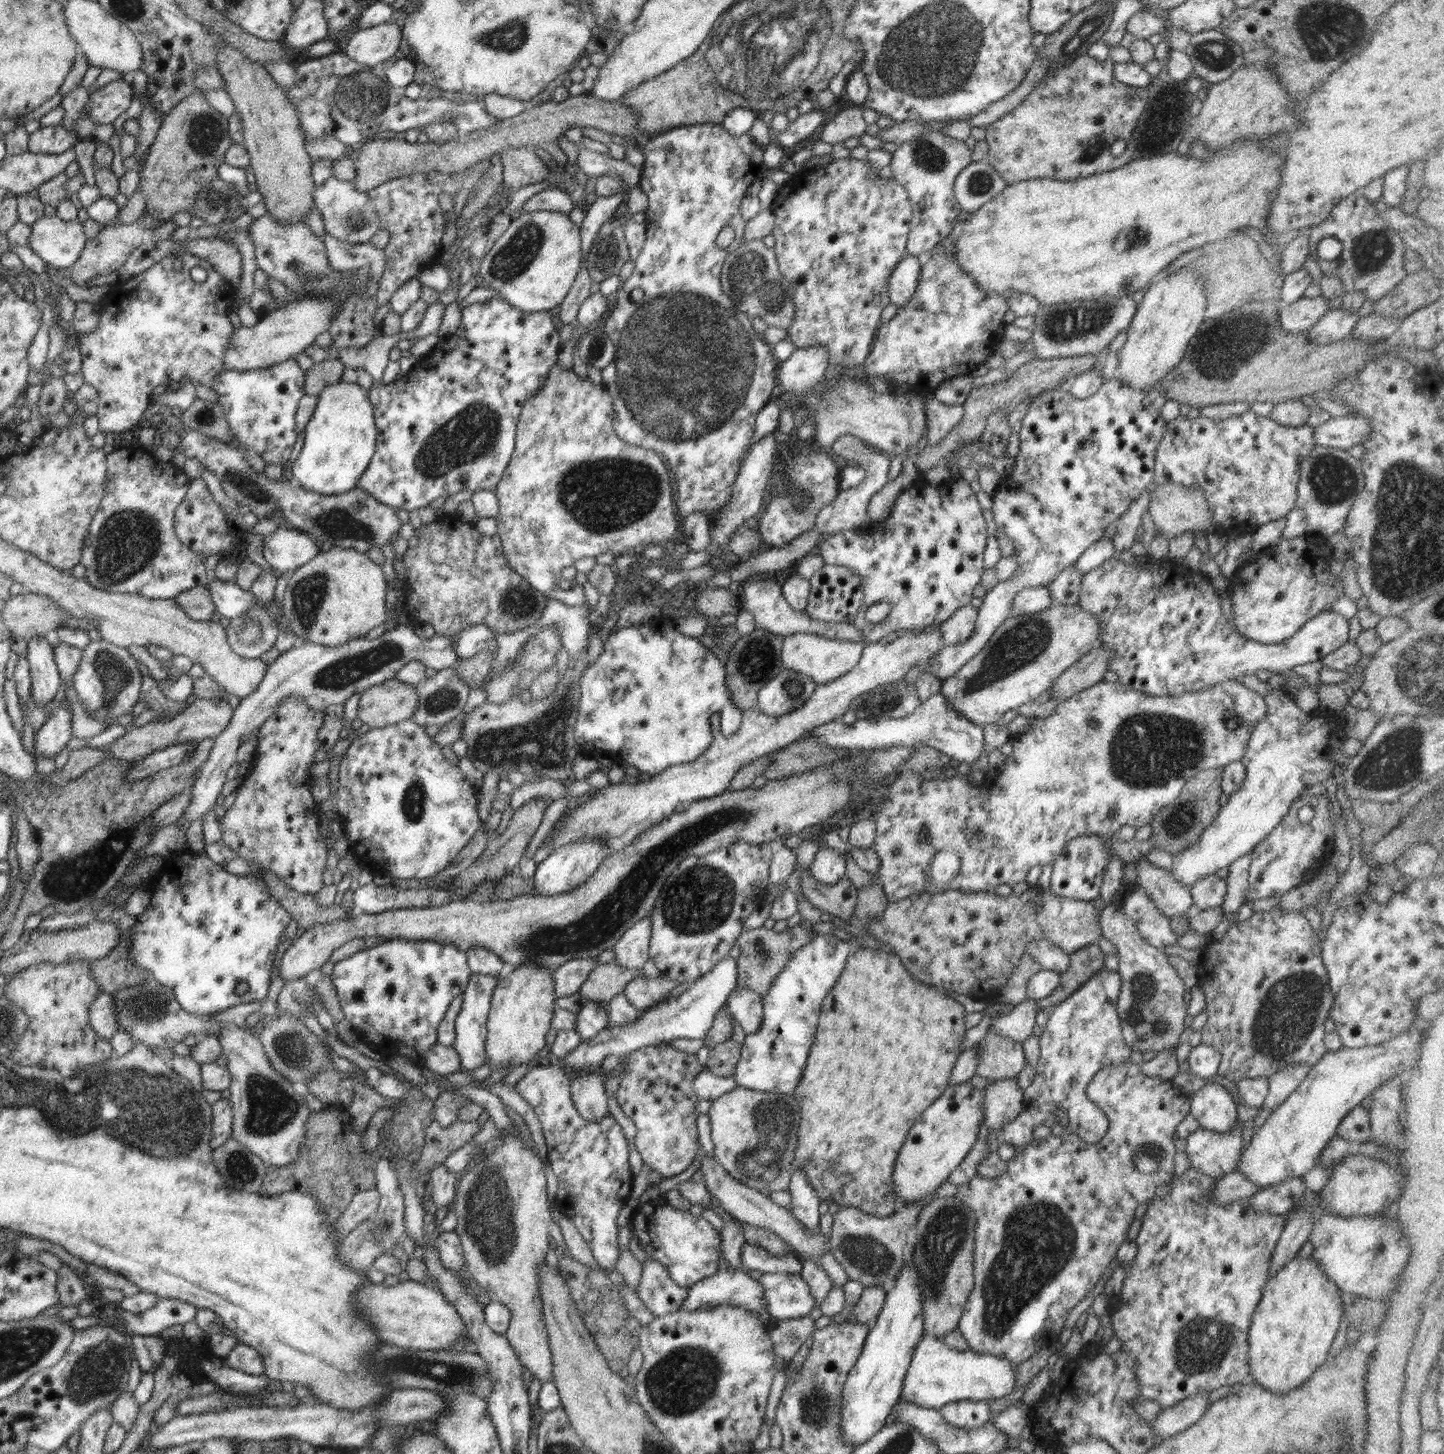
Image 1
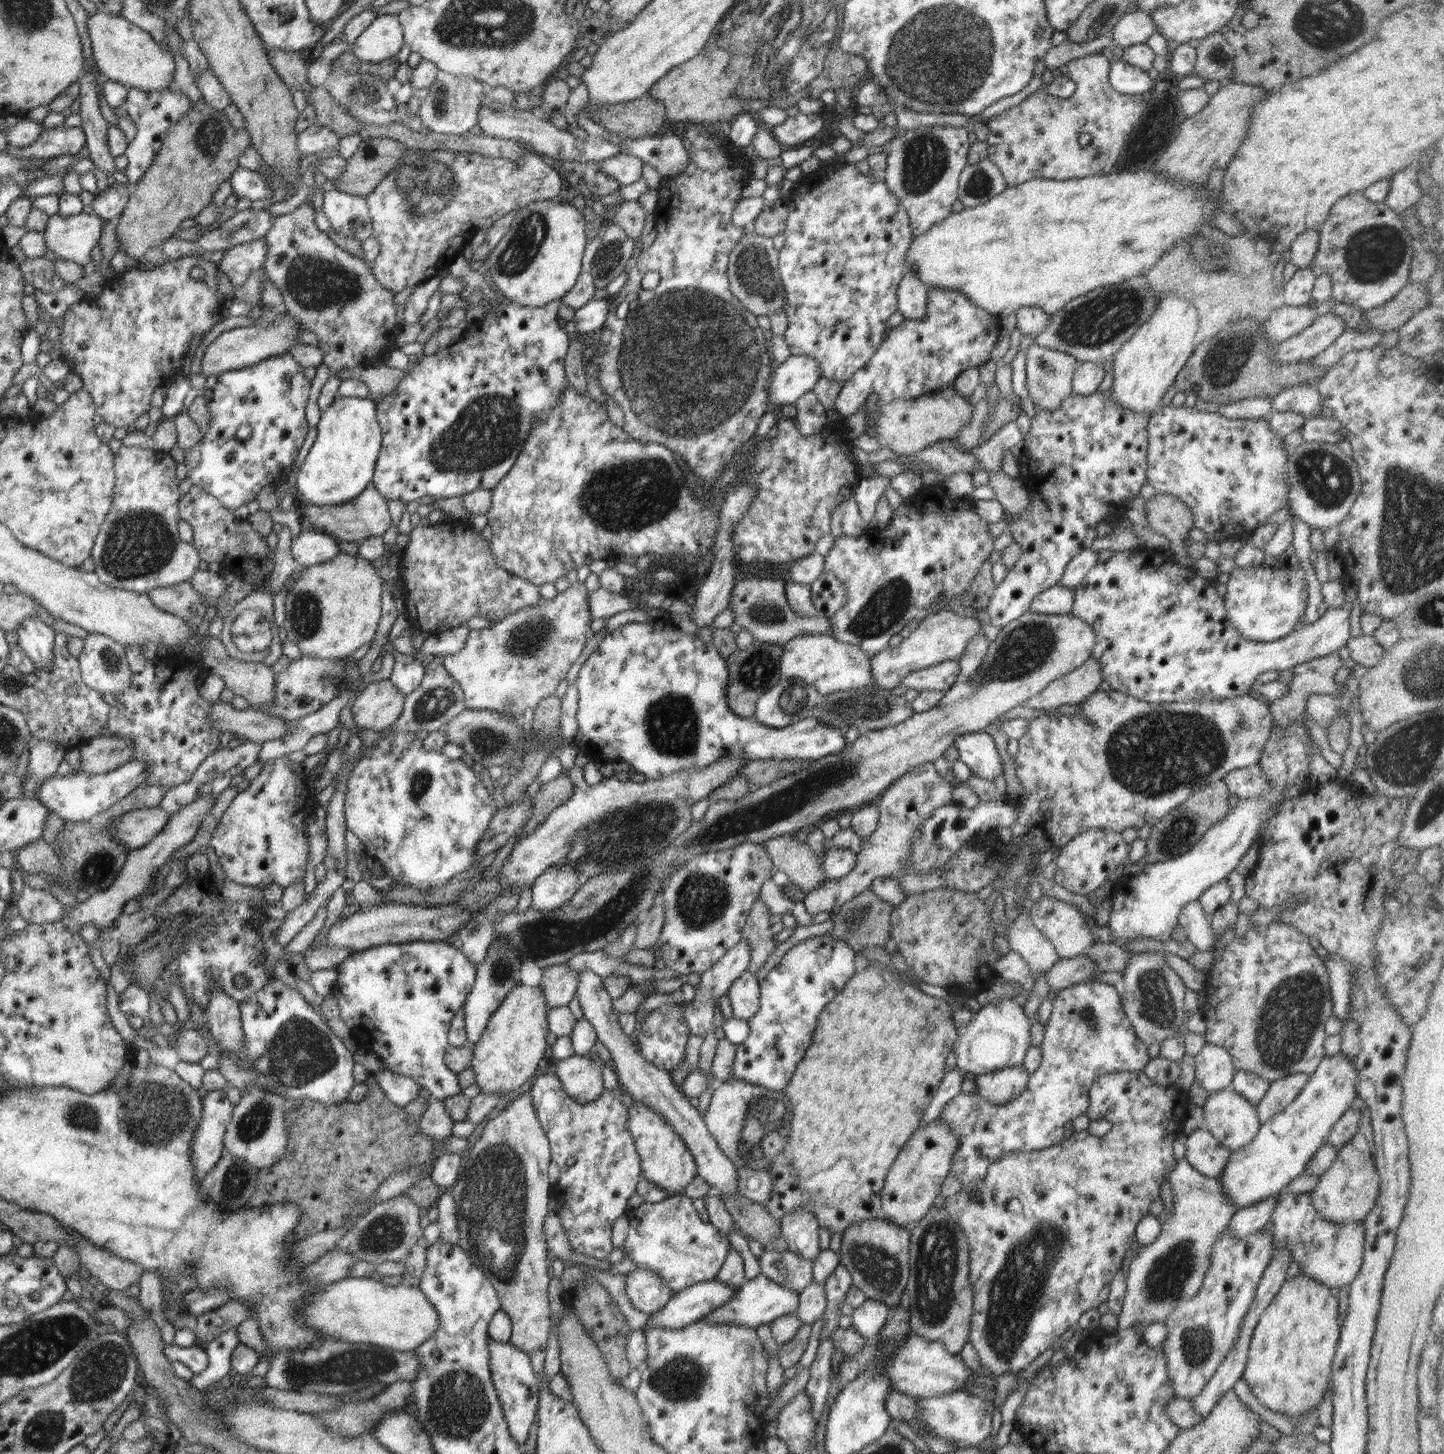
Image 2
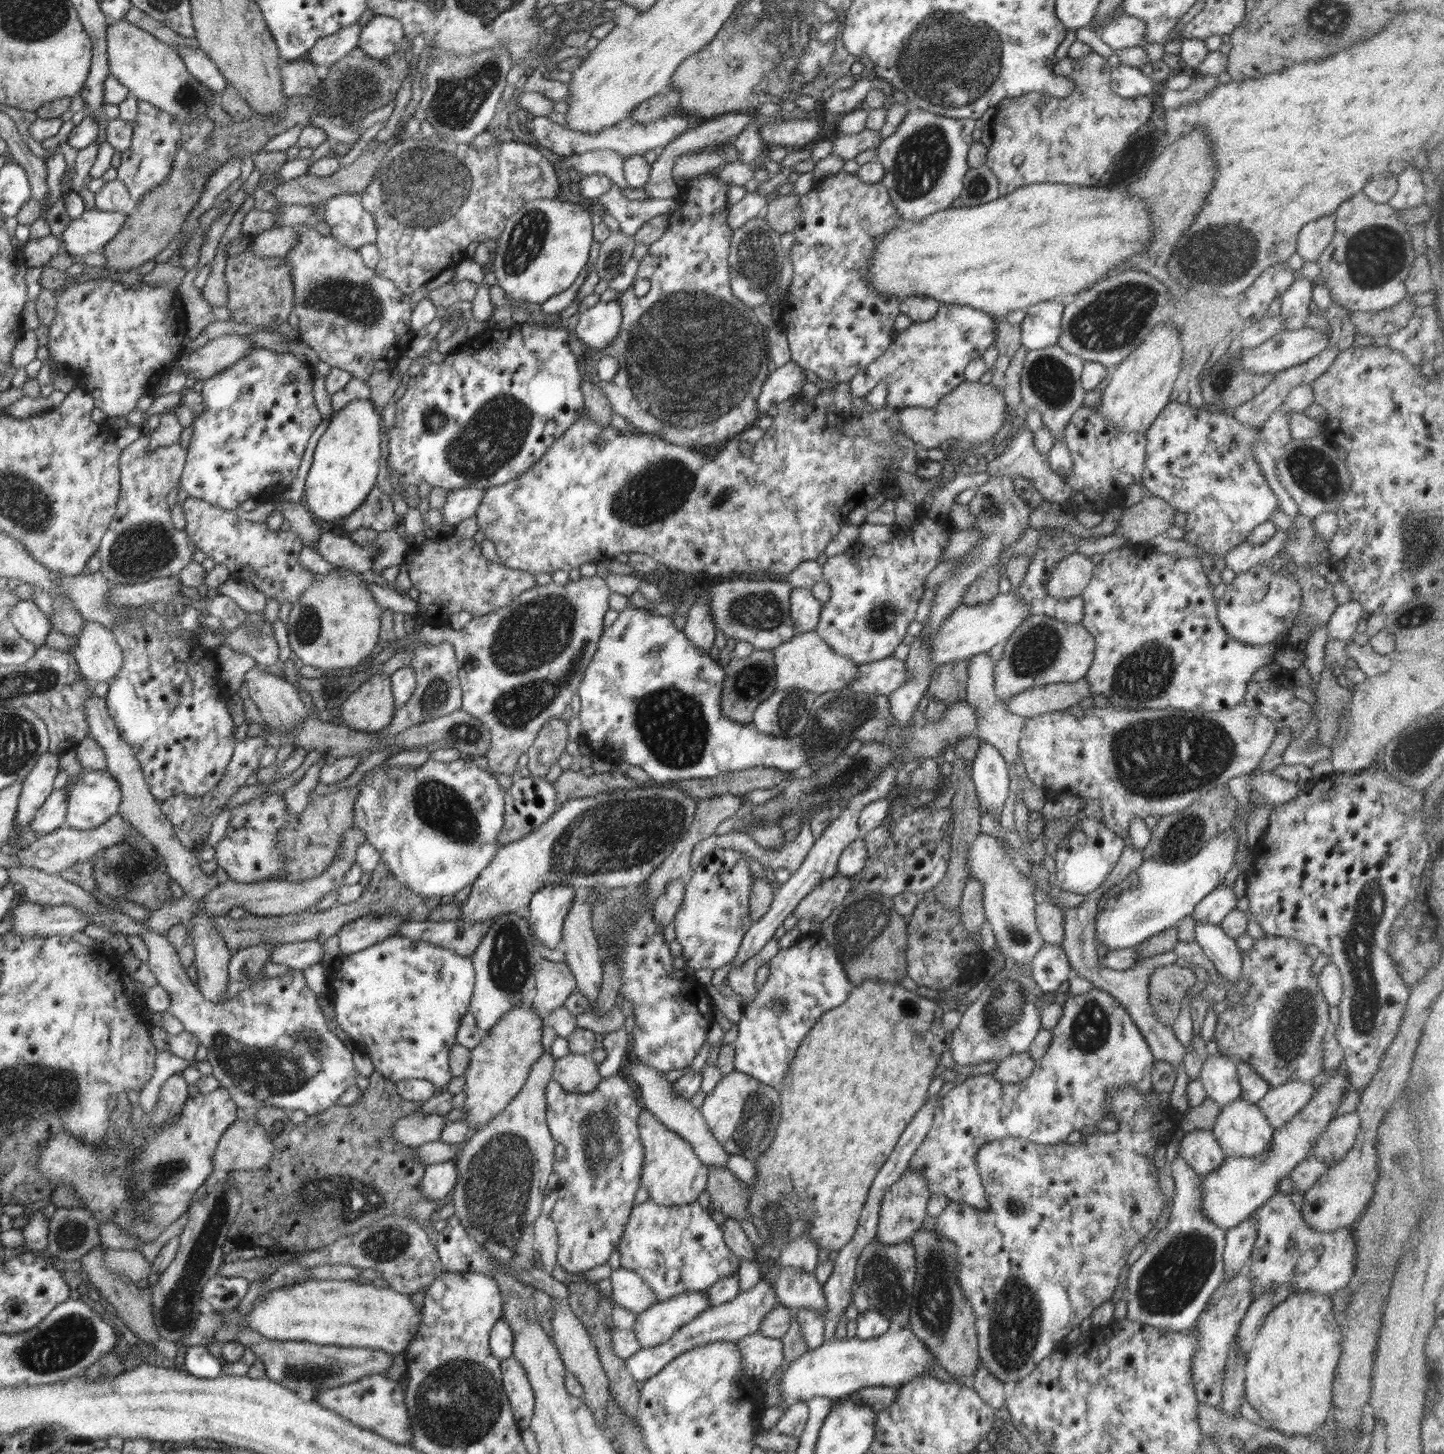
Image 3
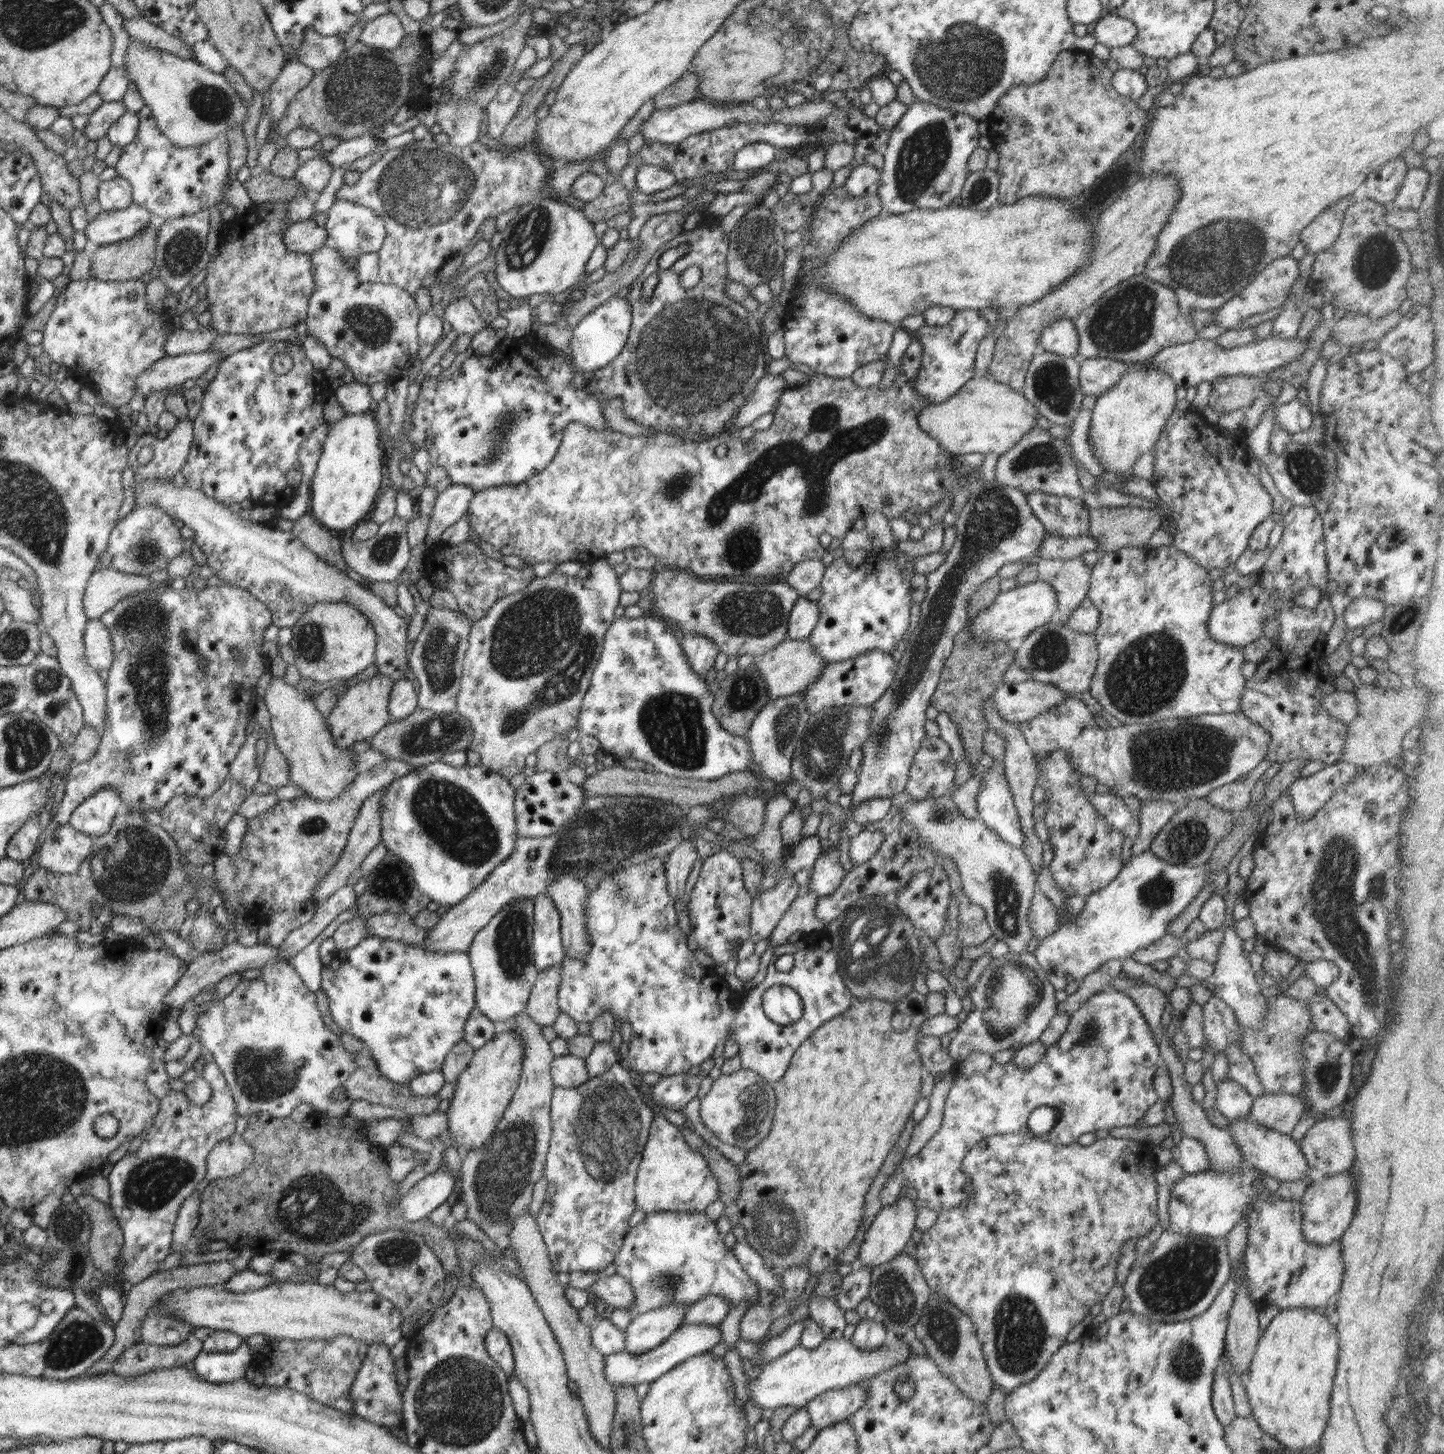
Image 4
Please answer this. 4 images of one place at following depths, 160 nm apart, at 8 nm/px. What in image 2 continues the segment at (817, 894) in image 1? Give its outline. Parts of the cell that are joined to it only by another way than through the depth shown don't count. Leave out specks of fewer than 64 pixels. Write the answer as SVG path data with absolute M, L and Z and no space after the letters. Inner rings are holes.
M783 834L762 844L773 862L774 870L785 872L805 895L821 887L825 880L822 866L806 842L799 841L793 834Z

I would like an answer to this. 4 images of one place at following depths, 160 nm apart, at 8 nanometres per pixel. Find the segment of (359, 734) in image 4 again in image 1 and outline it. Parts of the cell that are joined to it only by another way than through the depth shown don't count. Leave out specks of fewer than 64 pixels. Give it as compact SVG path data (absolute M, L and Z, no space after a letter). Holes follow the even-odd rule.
M391 679L360 693L357 716L370 728L384 728L412 718L418 689Z

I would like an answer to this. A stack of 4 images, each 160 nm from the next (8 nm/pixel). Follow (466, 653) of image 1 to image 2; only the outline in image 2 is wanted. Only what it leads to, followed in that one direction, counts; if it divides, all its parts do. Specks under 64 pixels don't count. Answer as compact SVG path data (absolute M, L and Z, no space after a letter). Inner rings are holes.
M460 625L446 629L440 634L432 633L430 638L426 635L426 639L419 648L420 654L434 656L456 654L464 648L470 631L471 629L467 625Z

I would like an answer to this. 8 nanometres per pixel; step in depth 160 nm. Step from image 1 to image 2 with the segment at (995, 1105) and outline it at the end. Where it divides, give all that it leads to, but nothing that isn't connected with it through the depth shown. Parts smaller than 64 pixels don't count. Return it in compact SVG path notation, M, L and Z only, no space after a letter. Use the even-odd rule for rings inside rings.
M1007 1066L1004 1070L978 1075L977 1093L992 1104L1012 1102L1026 1089L1030 1073L1021 1066Z

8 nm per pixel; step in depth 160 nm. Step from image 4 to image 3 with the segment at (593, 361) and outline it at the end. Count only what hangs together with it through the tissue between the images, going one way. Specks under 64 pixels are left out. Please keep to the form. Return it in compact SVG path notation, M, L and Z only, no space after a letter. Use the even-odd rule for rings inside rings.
M616 300L599 301L580 313L573 337L582 342L586 354L599 351L614 342L622 321L621 306Z

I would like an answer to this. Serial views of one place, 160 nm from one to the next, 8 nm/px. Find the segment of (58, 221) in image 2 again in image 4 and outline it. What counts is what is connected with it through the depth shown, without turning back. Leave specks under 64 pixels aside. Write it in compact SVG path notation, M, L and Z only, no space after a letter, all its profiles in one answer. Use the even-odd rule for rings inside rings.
M132 203L122 210L101 210L96 218L88 219L84 234L90 242L106 245L128 240L144 227L157 222L148 209Z

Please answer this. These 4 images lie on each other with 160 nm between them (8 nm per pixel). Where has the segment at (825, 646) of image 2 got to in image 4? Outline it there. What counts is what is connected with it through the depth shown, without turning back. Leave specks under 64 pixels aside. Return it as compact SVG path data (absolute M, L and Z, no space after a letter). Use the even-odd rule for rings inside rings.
M784 639L766 654L756 658L754 666L762 674L770 699L798 694L814 685L829 662L813 649L808 639Z

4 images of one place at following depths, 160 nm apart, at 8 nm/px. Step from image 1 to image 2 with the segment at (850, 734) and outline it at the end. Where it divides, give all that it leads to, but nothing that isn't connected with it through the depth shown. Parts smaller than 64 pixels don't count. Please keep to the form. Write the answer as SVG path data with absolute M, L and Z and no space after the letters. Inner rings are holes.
M630 622L622 627L617 627L612 633L608 633L598 646L598 650L592 652L584 662L578 679L576 688L579 692L579 707L577 710L578 730L574 736L570 737L571 742L576 745L580 754L587 756L592 761L600 763L602 761L623 761L628 762L632 769L638 773L645 774L648 779L658 780L672 773L678 772L688 767L704 767L716 762L721 756L727 754L736 755L739 759L746 762L764 759L798 759L809 764L818 760L820 757L840 753L847 744L846 737L840 729L831 725L824 724L816 717L805 718L804 720L792 723L784 728L770 728L760 724L754 718L744 718L734 714L727 705L727 683L729 672L725 658L723 658L718 649L712 642L703 642L697 636L684 634L680 630L666 629L666 625L658 623L638 623ZM985 731L958 735L954 739L953 745L959 752L959 759L970 768L972 775L986 778L986 780L994 780L994 778L1003 774L1002 759L998 755L998 751L994 745L994 739Z

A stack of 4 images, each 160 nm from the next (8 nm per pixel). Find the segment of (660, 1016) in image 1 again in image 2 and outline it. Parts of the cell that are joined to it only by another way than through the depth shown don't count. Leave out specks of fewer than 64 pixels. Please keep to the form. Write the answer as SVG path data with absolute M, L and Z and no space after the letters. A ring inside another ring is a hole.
M742 938L740 942L737 942L731 949L728 949L728 952L718 962L715 962L708 970L701 974L701 980L695 989L693 1002L683 1005L684 1021L686 1021L688 1029L690 1029L690 1033L702 1038L706 1037L706 1033L710 1031L712 1022L714 1022L714 1008L717 1005L718 999L727 994L732 983L747 970L750 959L751 948L749 948L749 942Z

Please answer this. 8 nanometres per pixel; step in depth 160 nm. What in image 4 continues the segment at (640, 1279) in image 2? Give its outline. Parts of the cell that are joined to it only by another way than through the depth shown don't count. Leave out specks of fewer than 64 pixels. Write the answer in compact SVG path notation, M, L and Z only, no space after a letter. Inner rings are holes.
M600 1270L598 1276L589 1293L602 1308L605 1310L629 1308L633 1304L632 1286L623 1276L618 1273L609 1276L604 1270Z

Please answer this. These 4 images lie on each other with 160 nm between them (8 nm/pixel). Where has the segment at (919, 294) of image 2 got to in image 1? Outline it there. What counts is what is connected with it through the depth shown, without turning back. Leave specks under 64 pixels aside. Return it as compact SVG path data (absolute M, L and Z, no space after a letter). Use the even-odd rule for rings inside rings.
M906 253L902 260L898 262L890 275L889 297L892 304L901 307L914 294L920 276L920 262L918 257Z

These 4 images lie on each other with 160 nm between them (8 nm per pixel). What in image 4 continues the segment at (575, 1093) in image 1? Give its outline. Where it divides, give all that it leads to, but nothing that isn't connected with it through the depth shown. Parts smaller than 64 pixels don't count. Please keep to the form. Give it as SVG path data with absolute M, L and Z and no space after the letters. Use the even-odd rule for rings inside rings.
M565 1055L554 1058L551 1065L551 1078L555 1086L570 1089L584 1085L591 1077L588 1076L584 1059Z

